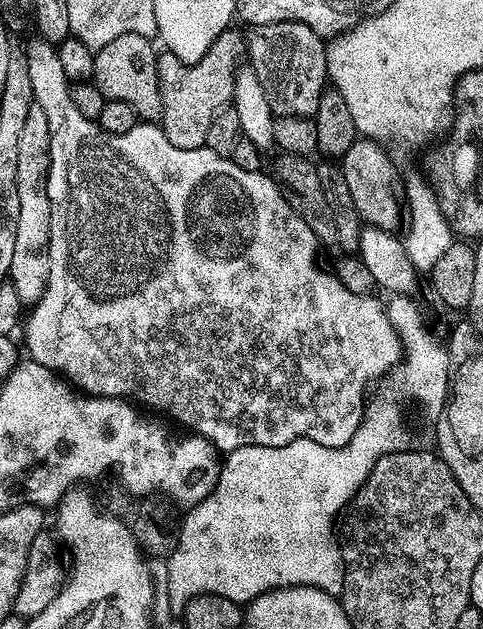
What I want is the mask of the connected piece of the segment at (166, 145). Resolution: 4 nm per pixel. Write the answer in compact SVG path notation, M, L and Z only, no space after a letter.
M42 37L34 38L28 41L27 48L21 51L21 55L27 61L29 82L33 85L35 103L41 105L41 109L45 109L45 121L49 121L51 164L49 165L49 173L47 174L47 192L49 193L49 201L51 202L51 236L49 237L49 281L47 282L47 288L39 299L39 302L30 308L29 314L25 319L25 331L27 327L27 351L31 354L28 356L34 362L45 365L50 371L54 371L56 375L62 377L66 382L74 385L78 390L88 395L104 395L107 399L124 399L138 405L140 408L146 409L148 412L160 411L161 414L168 415L172 419L172 421L170 420L172 424L180 423L183 426L180 428L197 434L203 439L208 439L214 445L216 451L220 453L226 453L233 449L241 449L249 445L280 447L294 439L312 439L326 447L344 447L353 437L353 433L357 433L357 429L363 421L365 414L363 398L367 395L367 386L374 379L381 378L390 367L398 368L403 358L403 343L399 340L397 333L393 329L393 325L389 321L386 306L382 302L378 303L375 297L349 293L349 289L345 289L341 285L341 281L335 279L334 274L331 274L328 270L327 272L322 271L315 264L317 240L313 229L309 229L309 225L305 225L305 221L301 221L299 214L287 204L287 198L284 197L278 182L272 176L270 179L267 173L263 171L245 173L245 169L237 169L237 165L232 159L226 159L217 153L213 153L213 149L209 149L206 145L197 149L177 149L177 145L173 145L173 141L169 141L169 137L165 137L162 126L153 123L143 123L140 126L129 129L129 133L117 133L116 135L105 133L105 129L101 129L96 120L83 116L77 110L77 105L73 105L73 97L71 96L68 79L65 73L62 72L61 62L58 61L56 44L48 43Z

